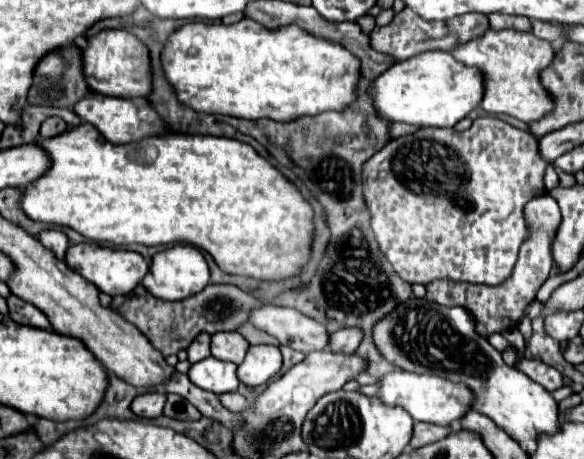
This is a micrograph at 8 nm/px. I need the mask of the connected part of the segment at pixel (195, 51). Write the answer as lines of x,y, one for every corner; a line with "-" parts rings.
244,16
236,24
208,24
190,22
176,30
162,52
164,74
174,86
178,100
196,112
236,116
244,120
270,118
276,122
292,122
300,116
316,116
328,110
344,110
356,100
356,86
360,80
360,60
344,46
318,38
304,28
280,26
266,28
256,20

